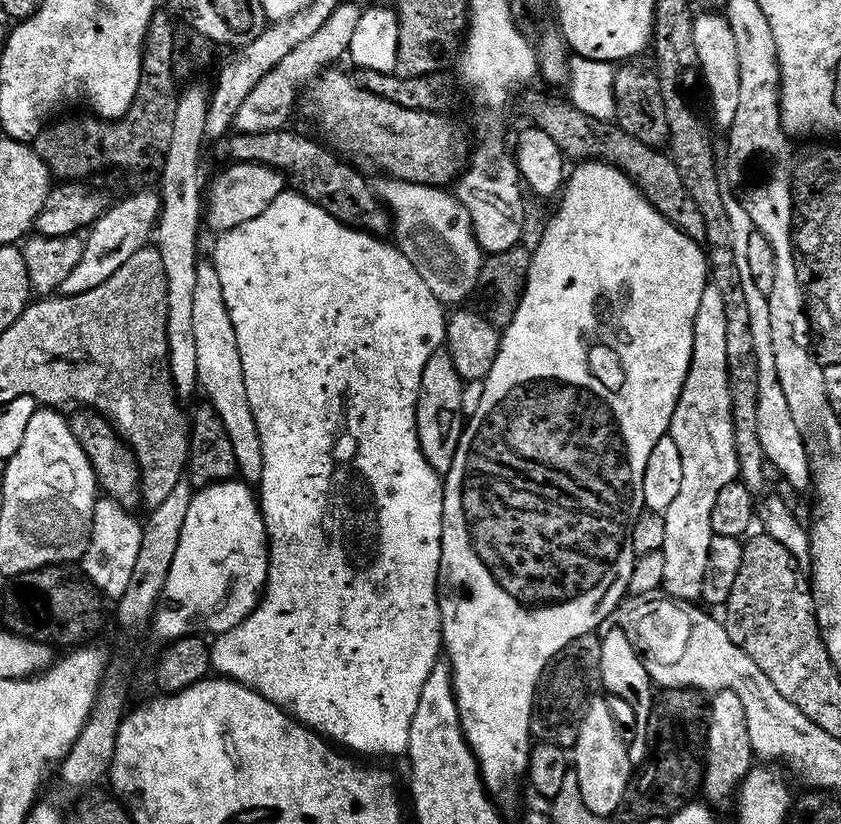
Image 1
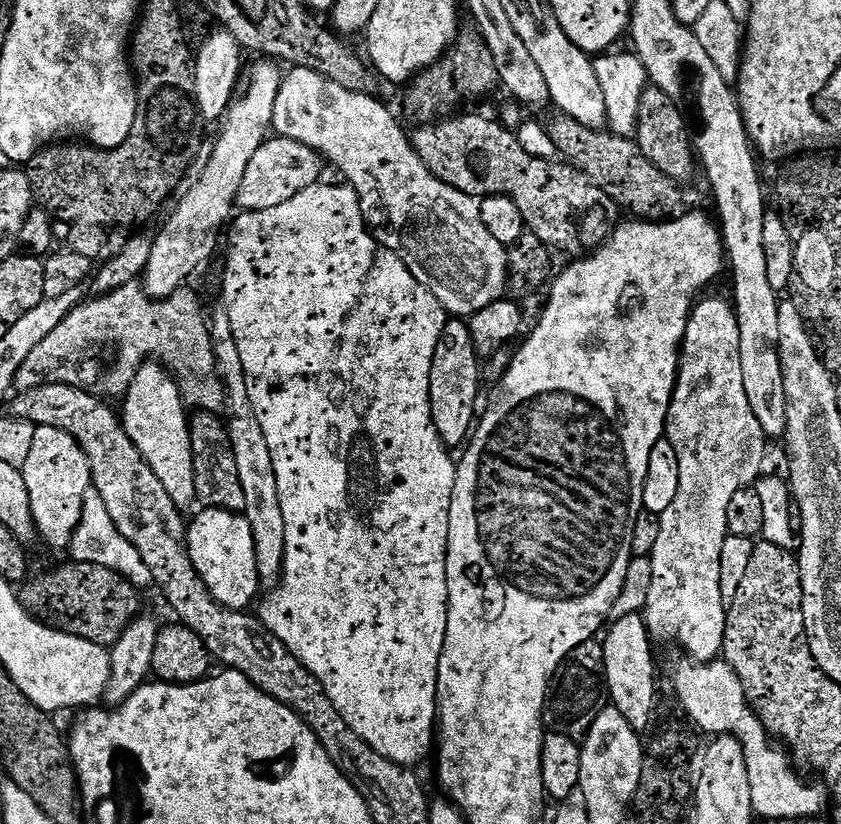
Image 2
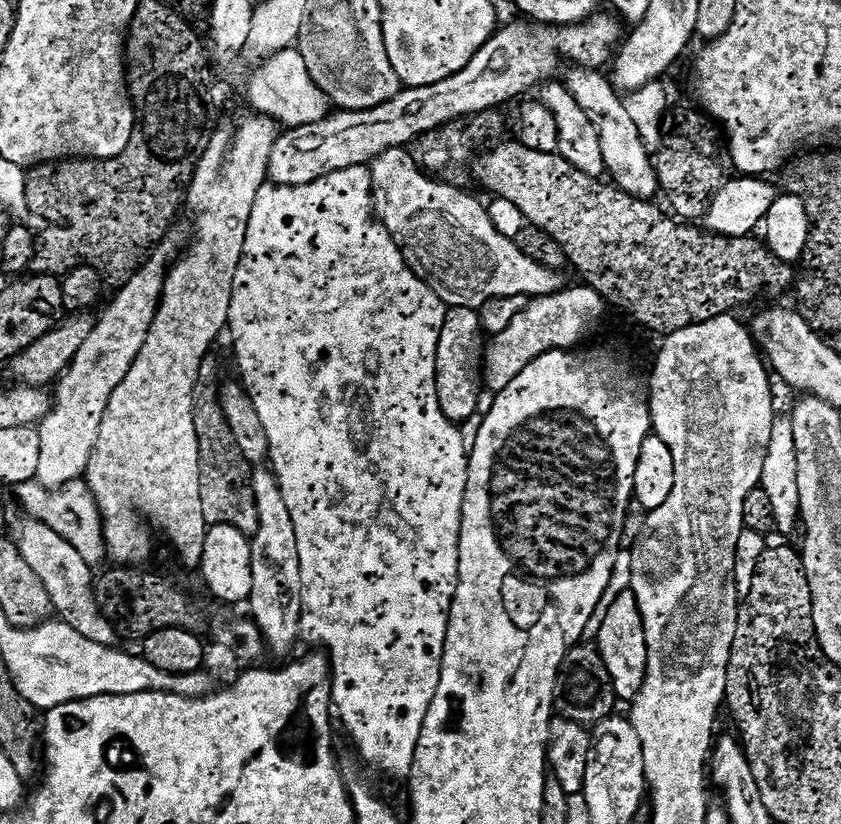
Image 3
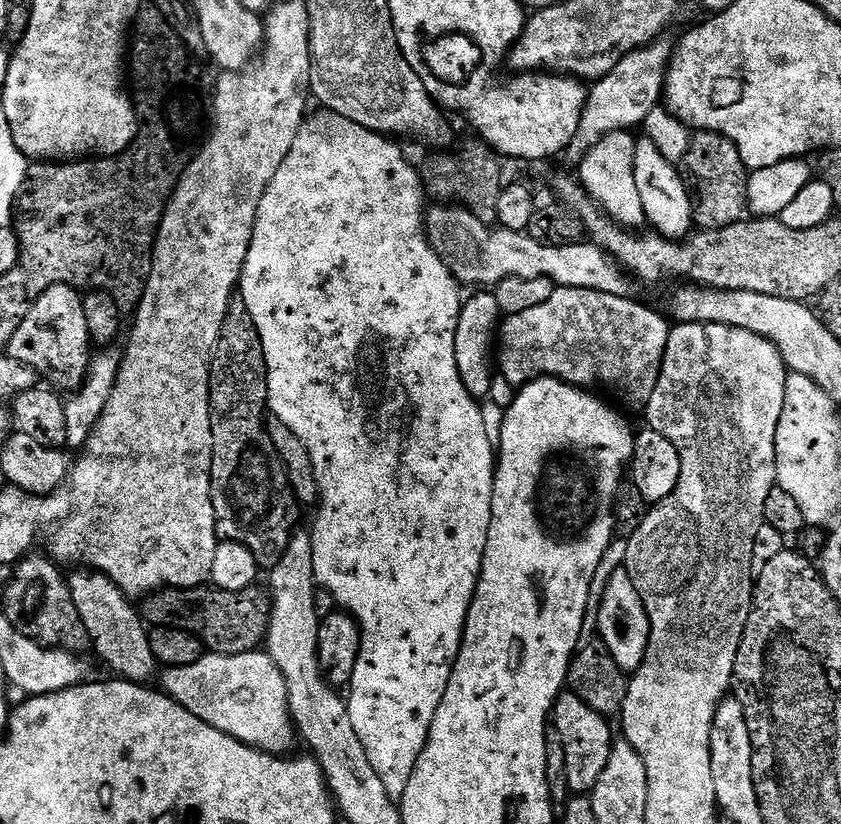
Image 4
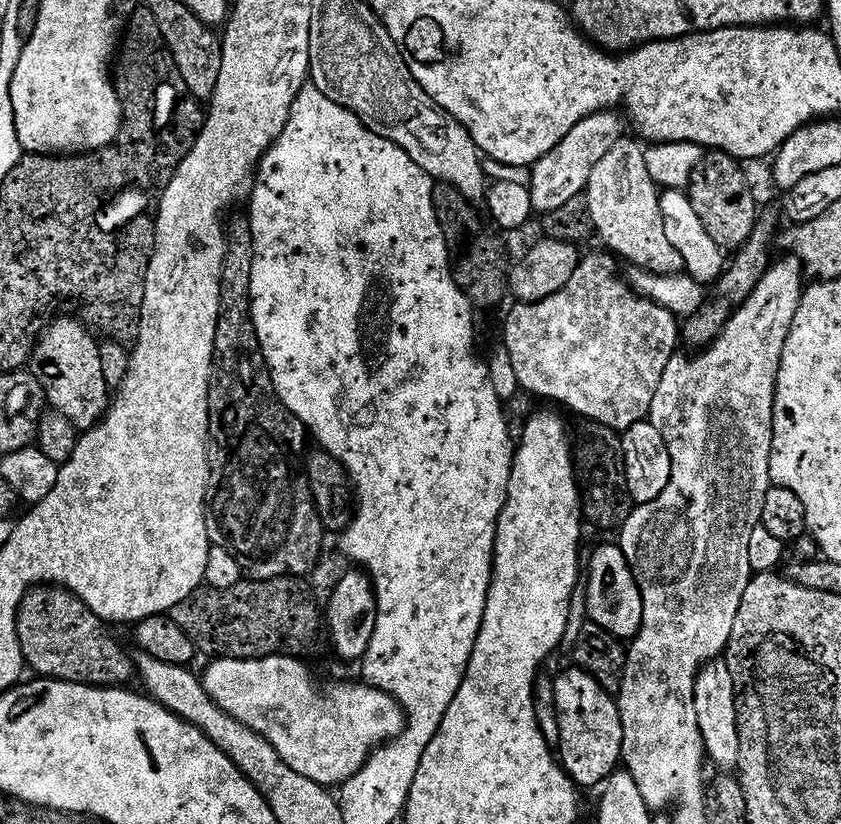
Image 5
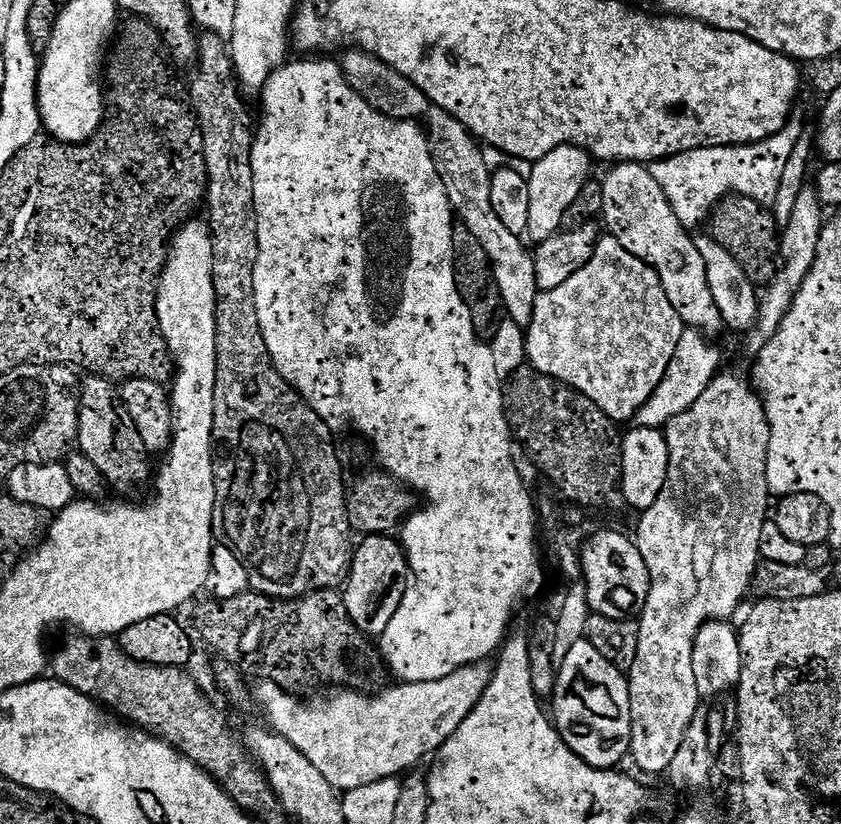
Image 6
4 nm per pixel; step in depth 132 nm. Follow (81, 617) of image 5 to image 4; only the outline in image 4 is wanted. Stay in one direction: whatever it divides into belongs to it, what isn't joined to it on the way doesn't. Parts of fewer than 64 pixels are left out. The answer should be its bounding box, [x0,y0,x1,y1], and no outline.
[3,555,86,653]

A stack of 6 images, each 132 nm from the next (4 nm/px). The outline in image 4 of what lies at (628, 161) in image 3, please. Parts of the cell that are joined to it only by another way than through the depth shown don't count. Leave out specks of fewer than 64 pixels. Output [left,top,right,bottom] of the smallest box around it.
[633,136,694,239]

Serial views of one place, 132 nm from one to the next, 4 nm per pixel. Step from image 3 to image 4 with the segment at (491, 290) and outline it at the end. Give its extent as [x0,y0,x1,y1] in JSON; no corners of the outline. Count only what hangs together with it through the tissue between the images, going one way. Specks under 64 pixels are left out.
[426,206,625,295]

